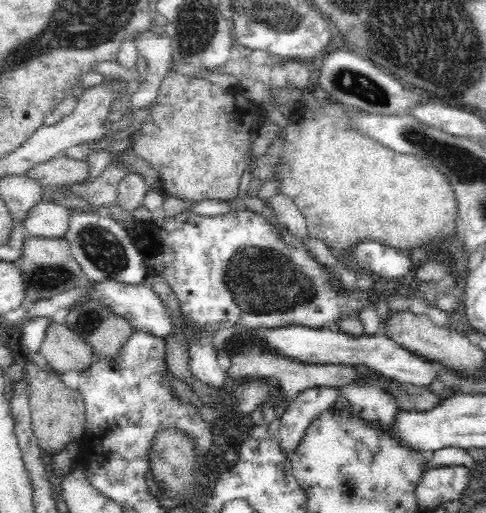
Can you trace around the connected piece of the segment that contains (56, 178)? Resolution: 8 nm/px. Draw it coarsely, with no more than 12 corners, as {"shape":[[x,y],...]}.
{"shape":[[65,154],[22,176],[42,188],[74,186],[88,178],[86,160]]}

